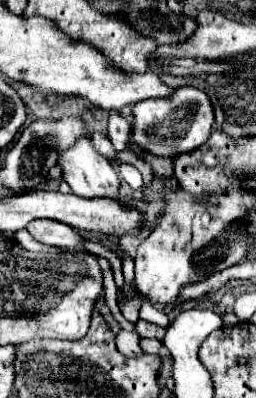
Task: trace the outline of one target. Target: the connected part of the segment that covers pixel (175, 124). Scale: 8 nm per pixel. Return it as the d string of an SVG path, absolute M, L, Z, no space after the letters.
M183 86L171 94L171 98L149 98L133 106L133 142L157 156L173 158L179 152L191 152L199 148L213 132L213 106L203 90L191 90Z

